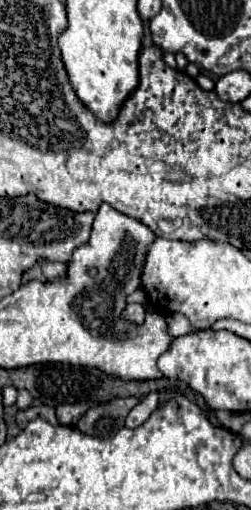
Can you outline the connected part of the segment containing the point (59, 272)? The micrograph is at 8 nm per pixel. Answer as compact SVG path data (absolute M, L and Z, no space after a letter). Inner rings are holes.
M42 263L42 273L46 275L48 281L64 279L66 277L66 265L62 265L62 263Z

